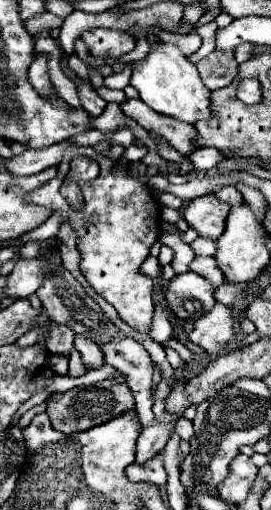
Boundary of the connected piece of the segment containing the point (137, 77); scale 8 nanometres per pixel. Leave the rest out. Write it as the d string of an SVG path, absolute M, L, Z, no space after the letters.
M155 39L151 43L151 51L145 59L131 63L131 85L139 91L141 101L145 101L153 111L175 117L185 123L195 123L199 119L207 119L209 111L209 89L203 85L197 67L187 61L187 57L179 51L177 45L167 43L163 39Z

